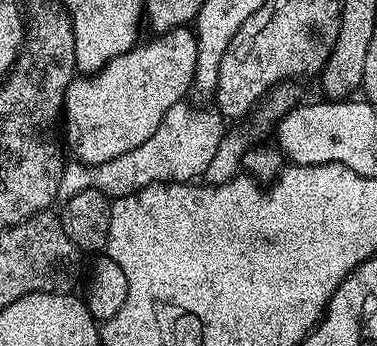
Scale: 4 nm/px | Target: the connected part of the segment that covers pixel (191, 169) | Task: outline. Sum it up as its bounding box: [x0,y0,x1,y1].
[59,102,226,202]

